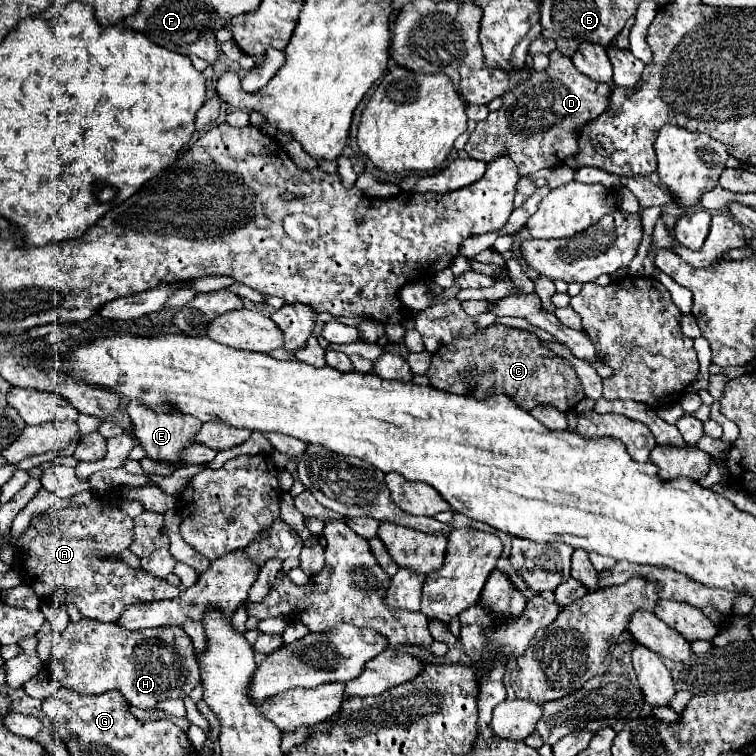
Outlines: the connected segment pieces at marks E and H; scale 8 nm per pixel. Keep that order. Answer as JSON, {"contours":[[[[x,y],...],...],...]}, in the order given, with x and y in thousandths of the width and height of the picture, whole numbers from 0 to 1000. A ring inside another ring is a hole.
{"contours":[[[[171,530],[168,536],[168,546],[173,552],[176,560],[176,575],[181,578],[187,594],[192,597],[192,602],[205,610],[213,612],[216,618],[242,618],[242,597],[247,591],[253,591],[258,586],[258,575],[263,573],[263,554],[250,552],[250,549],[218,549],[218,546],[202,546],[197,538],[192,538],[189,533],[181,530]]],[[[107,819],[91,824],[81,840],[70,840],[70,864],[62,874],[67,896],[107,919],[136,919],[147,911],[163,917],[168,930],[202,938],[216,925],[247,922],[263,903],[263,882],[250,840],[239,829],[208,829],[168,835],[155,824]]]]}

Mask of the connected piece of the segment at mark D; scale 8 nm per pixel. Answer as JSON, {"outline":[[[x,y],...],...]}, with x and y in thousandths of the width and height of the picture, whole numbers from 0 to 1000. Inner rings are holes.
{"outline":[[[737,65],[726,73],[729,83],[718,94],[705,94],[697,110],[687,110],[681,120],[663,126],[665,139],[660,147],[644,152],[634,160],[623,176],[615,200],[623,210],[652,213],[660,205],[671,205],[681,213],[689,231],[702,231],[716,224],[739,221],[750,208],[763,200],[761,171],[792,155],[806,139],[808,112],[787,110],[761,94],[753,75],[742,73]]]}

